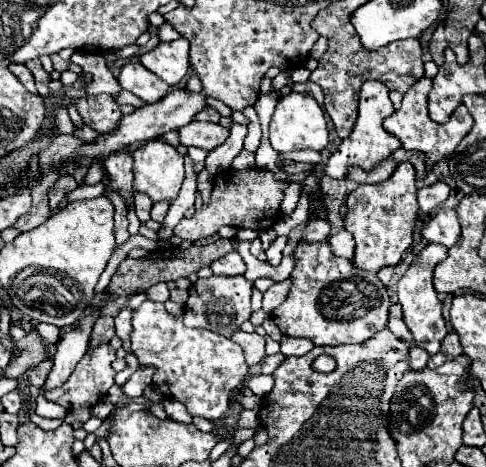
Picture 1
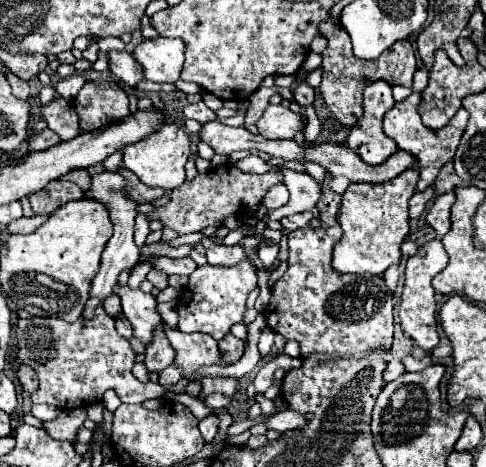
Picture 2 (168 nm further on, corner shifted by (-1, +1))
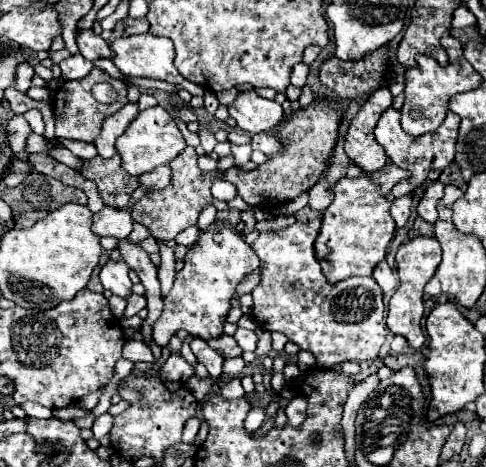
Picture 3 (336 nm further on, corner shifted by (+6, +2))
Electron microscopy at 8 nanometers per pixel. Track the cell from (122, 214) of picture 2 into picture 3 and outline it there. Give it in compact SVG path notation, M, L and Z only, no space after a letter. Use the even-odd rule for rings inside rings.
M54 144L52 148L48 148L48 154L54 158L54 160L58 160L58 162L62 162L62 164L66 164L66 166L70 166L70 168L80 168L80 164L82 164L82 160L80 158L76 158L68 148L64 148L64 146L58 146L58 144Z

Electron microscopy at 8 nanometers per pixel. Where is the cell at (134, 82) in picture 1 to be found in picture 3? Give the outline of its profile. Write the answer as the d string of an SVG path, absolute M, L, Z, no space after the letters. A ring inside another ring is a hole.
M92 28L76 30L76 44L78 44L78 52L90 62L94 62L94 60L98 60L102 56L112 58L112 52L110 52L108 44L98 34L94 34Z

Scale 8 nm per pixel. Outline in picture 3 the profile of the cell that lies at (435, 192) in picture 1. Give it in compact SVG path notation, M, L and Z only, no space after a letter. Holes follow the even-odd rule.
M402 196L402 198L392 202L390 214L392 214L398 228L402 228L410 218L410 204L412 204L412 196Z

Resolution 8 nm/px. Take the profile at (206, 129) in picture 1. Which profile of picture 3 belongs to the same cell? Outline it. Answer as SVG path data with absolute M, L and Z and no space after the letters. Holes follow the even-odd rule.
M256 134L256 136L252 136L252 142L250 142L250 144L252 144L254 150L264 152L266 156L272 156L272 154L278 154L280 150L284 150L284 148L280 146L278 138L272 136L272 134Z

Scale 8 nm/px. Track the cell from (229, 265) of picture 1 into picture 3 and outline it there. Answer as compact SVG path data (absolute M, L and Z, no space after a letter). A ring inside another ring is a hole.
M190 226L186 230L182 230L178 236L176 236L176 244L184 244L184 246L190 246L194 240L196 240L196 234L199 234L197 226Z

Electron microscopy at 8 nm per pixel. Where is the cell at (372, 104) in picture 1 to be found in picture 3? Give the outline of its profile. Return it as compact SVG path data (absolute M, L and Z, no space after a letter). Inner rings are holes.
M388 88L374 90L370 98L362 104L360 112L350 122L348 134L346 134L346 154L348 158L360 166L364 172L376 172L380 170L388 156L384 148L374 140L374 126L384 110L392 106L392 94Z

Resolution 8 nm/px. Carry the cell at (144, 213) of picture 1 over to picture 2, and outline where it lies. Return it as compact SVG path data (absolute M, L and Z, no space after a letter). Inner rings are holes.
M119 169L119 173L127 179L127 183L129 183L127 191L129 191L129 195L137 203L151 203L151 201L155 201L155 199L159 199L159 197L165 195L163 189L151 189L151 187L147 187L139 179L135 179L135 175L131 175L131 171L127 171L127 169Z

